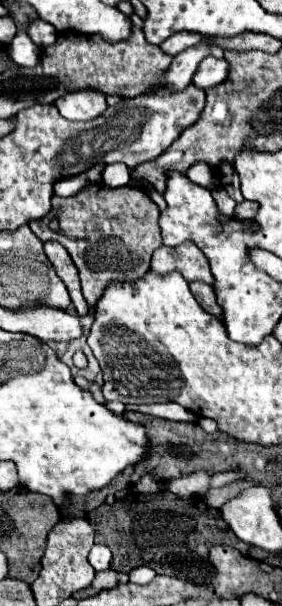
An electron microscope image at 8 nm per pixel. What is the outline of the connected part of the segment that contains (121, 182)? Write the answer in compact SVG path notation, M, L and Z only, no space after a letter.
M122 162L106 165L102 183L111 188L125 186L131 181L130 170Z

